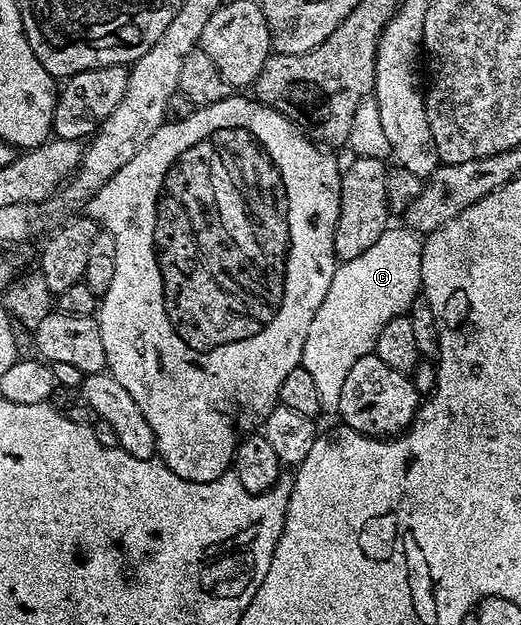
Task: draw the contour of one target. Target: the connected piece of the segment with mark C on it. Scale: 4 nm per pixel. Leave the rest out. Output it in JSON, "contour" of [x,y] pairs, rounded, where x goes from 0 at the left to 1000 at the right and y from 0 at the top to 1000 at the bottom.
{"contour":[[[743,365],[735,371],[735,378],[727,378],[727,384],[720,384],[720,390],[712,390],[712,397],[704,397],[704,403],[697,403],[697,410],[681,410],[681,416],[666,416],[649,424],[643,442],[635,448],[635,458],[628,461],[628,474],[620,474],[620,486],[612,486],[612,493],[597,512],[597,525],[589,525],[589,550],[582,550],[578,584],[585,586],[589,595],[597,595],[599,605],[605,606],[605,616],[612,621],[612,640],[626,658],[645,658],[647,648],[651,646],[651,627],[658,627],[658,608],[666,608],[666,595],[674,595],[674,586],[697,570],[704,570],[722,562],[727,531],[735,531],[735,525],[752,509],[772,507],[772,504],[783,498],[785,491],[793,488],[797,478],[802,475],[804,466],[808,464],[810,382],[802,379],[795,370],[783,365],[768,365],[770,368],[754,366],[756,365]]]}

